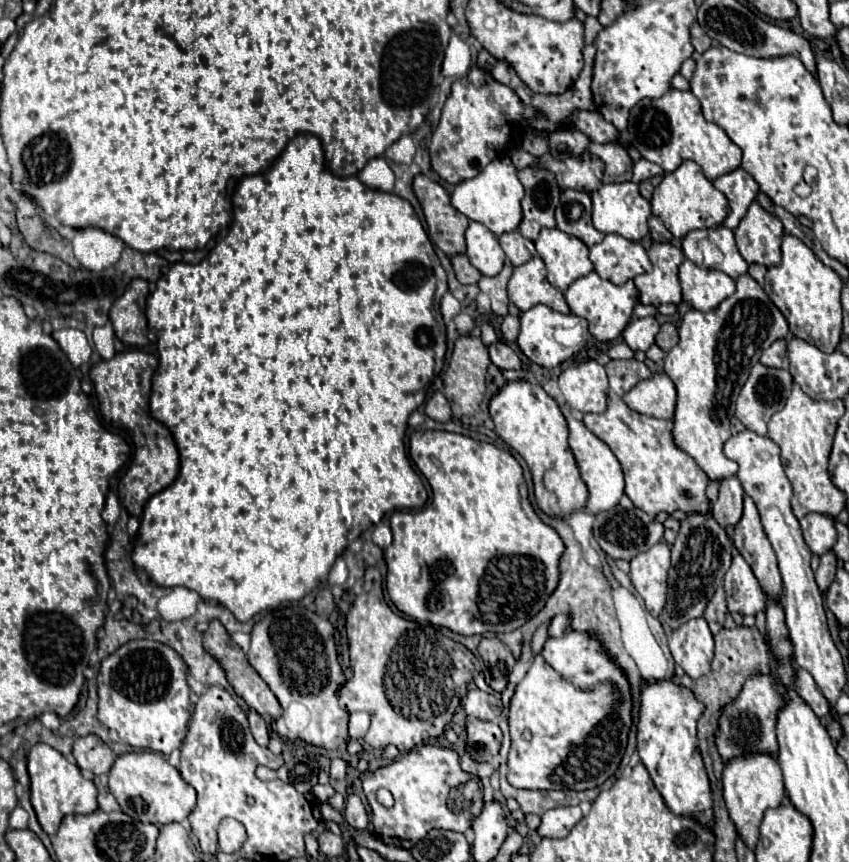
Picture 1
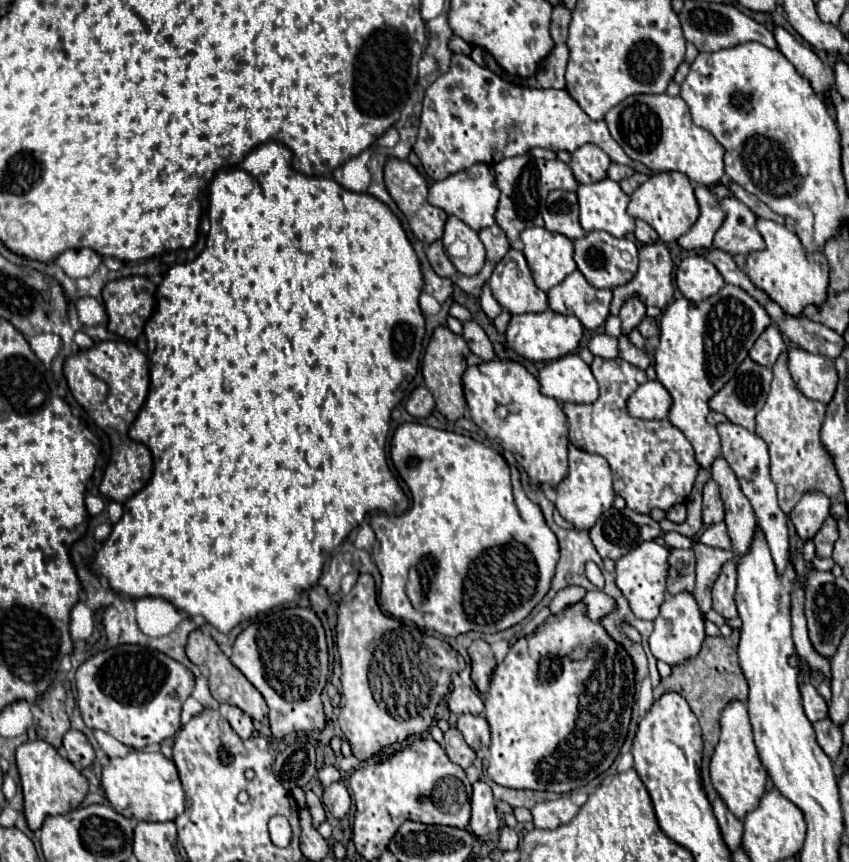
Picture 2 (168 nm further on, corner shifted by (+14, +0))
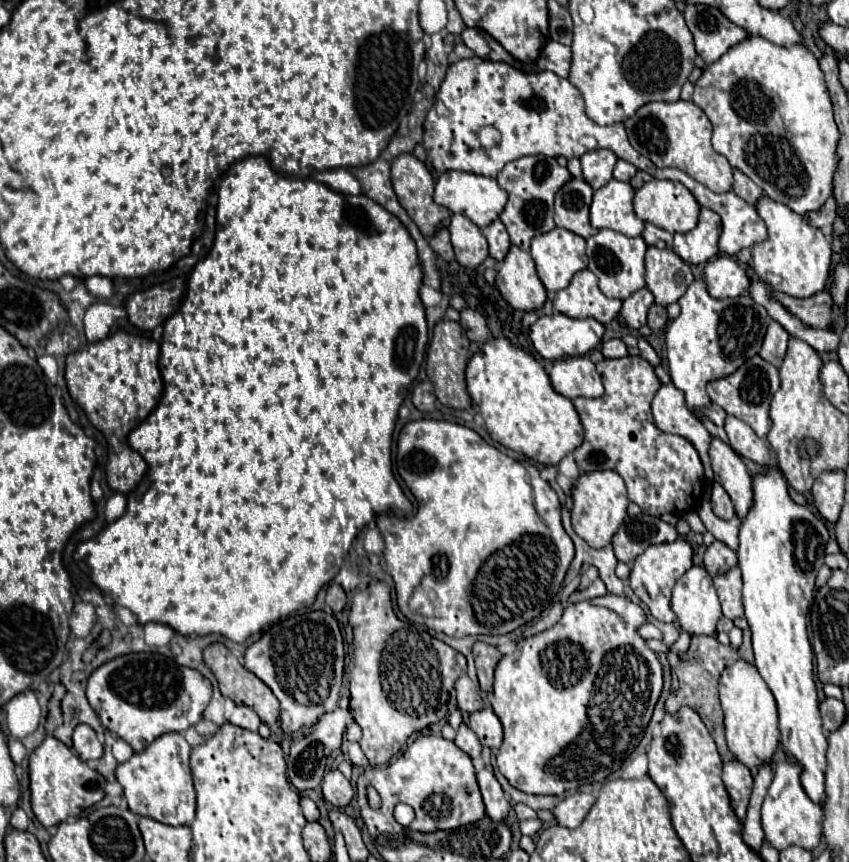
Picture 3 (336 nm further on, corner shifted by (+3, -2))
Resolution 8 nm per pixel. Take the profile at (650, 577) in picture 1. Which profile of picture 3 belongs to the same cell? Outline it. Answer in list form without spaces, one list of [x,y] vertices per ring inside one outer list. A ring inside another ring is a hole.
[[[677,538],[675,542],[657,544],[657,546],[647,548],[641,556],[635,558],[633,568],[631,568],[631,576],[629,576],[629,586],[641,598],[641,602],[647,604],[647,608],[651,610],[651,614],[657,620],[661,620],[661,622],[675,622],[677,616],[671,610],[671,590],[673,590],[675,582],[691,566],[693,566],[693,550],[691,550],[691,546],[683,538]]]

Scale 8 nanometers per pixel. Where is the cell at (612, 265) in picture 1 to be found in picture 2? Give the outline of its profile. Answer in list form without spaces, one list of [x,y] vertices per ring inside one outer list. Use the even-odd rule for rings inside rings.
[[[588,232],[584,238],[574,240],[574,260],[584,278],[596,288],[616,288],[632,280],[638,270],[638,248],[628,238],[616,238],[608,232]]]

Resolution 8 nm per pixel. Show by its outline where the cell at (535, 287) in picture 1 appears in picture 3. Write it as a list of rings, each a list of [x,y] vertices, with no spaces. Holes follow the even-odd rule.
[[[511,246],[495,278],[501,296],[517,310],[539,310],[547,300],[547,290],[535,272],[529,252]]]

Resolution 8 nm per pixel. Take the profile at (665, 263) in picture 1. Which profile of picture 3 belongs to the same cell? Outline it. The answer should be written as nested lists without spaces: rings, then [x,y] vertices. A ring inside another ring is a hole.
[[[655,246],[647,248],[647,288],[651,288],[655,302],[669,306],[677,302],[689,284],[693,282],[693,272],[673,250],[659,250]]]

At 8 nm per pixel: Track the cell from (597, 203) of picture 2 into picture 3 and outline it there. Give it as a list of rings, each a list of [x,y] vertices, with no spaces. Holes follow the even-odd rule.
[[[609,180],[593,196],[590,222],[595,228],[611,228],[625,236],[641,236],[643,222],[633,212],[635,190],[627,182]]]

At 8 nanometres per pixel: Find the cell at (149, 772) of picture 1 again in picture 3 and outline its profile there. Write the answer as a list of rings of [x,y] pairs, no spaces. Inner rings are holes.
[[[179,732],[155,738],[145,752],[133,754],[131,760],[117,766],[117,782],[123,786],[125,800],[133,814],[151,816],[163,824],[189,826],[195,818],[196,794],[189,768],[191,746]]]

